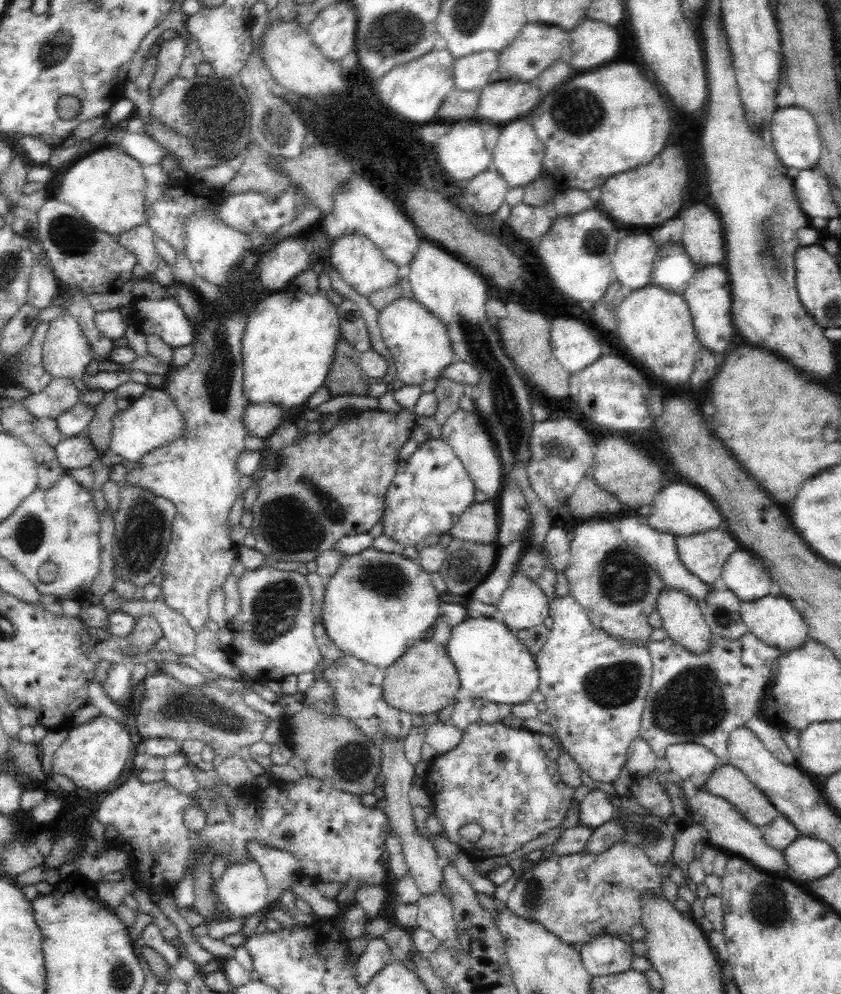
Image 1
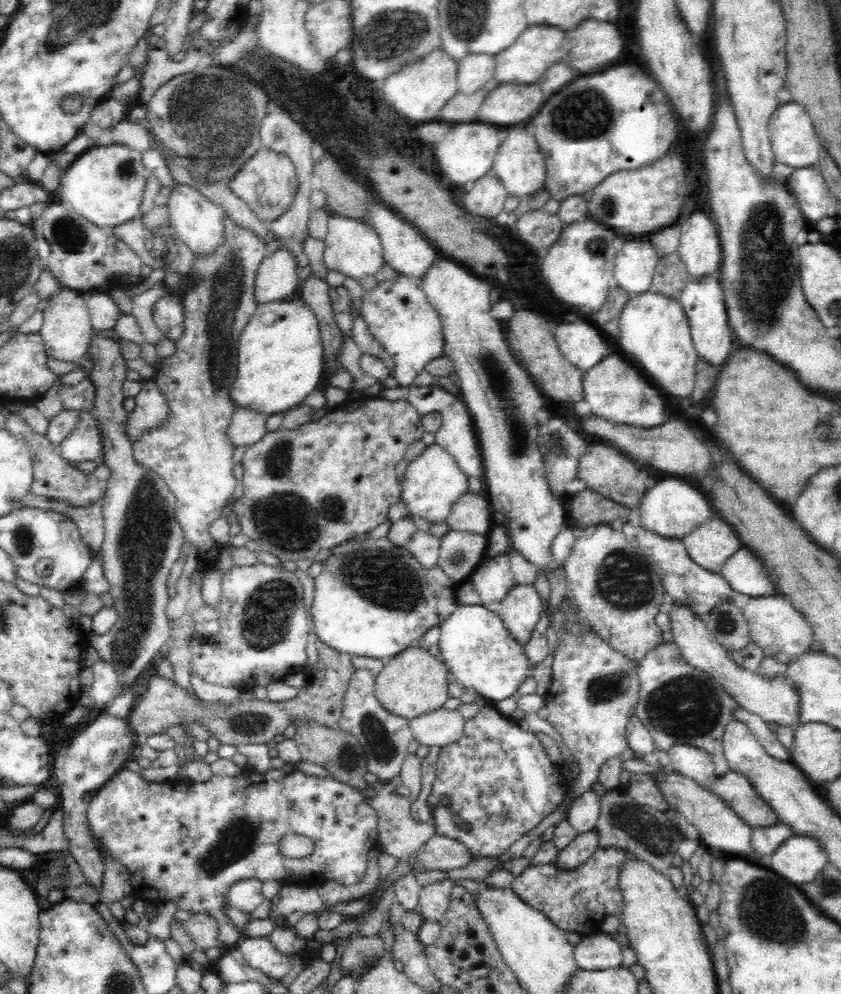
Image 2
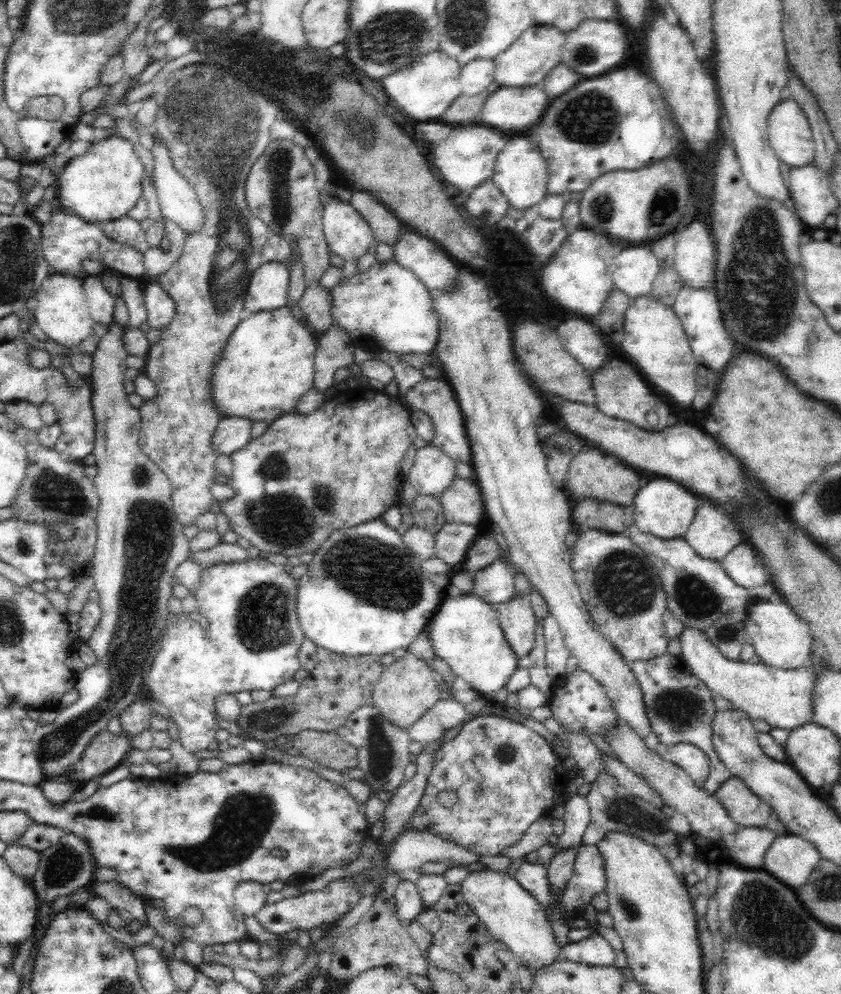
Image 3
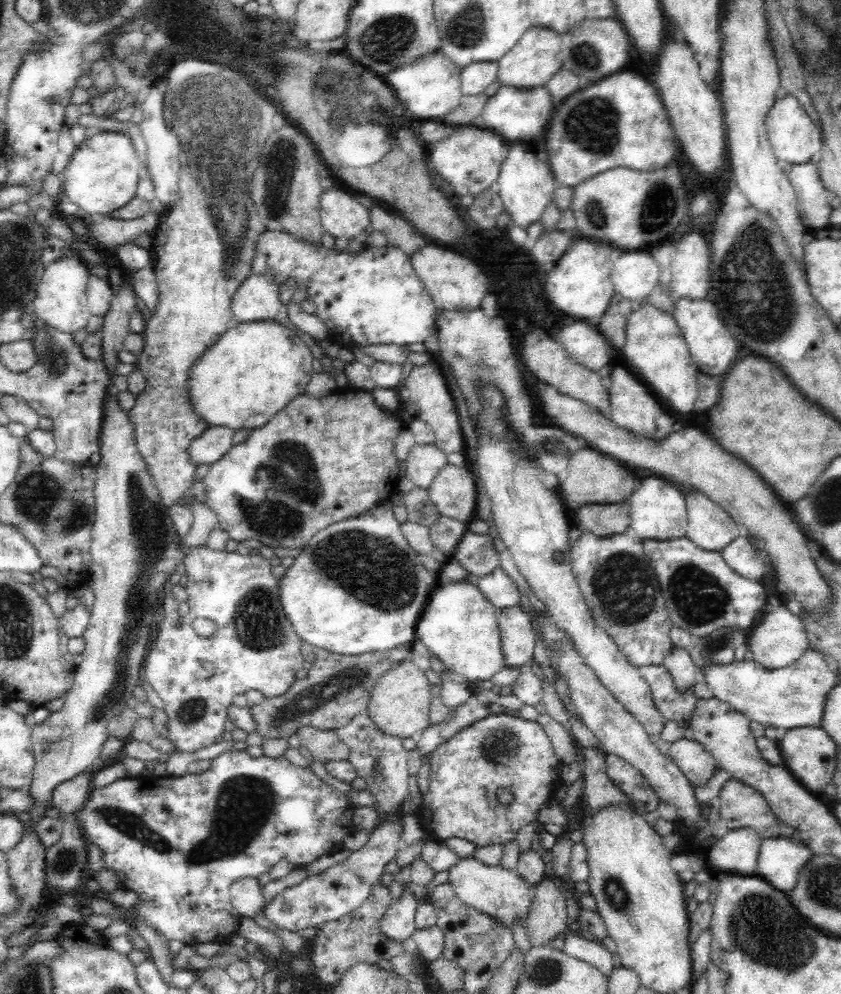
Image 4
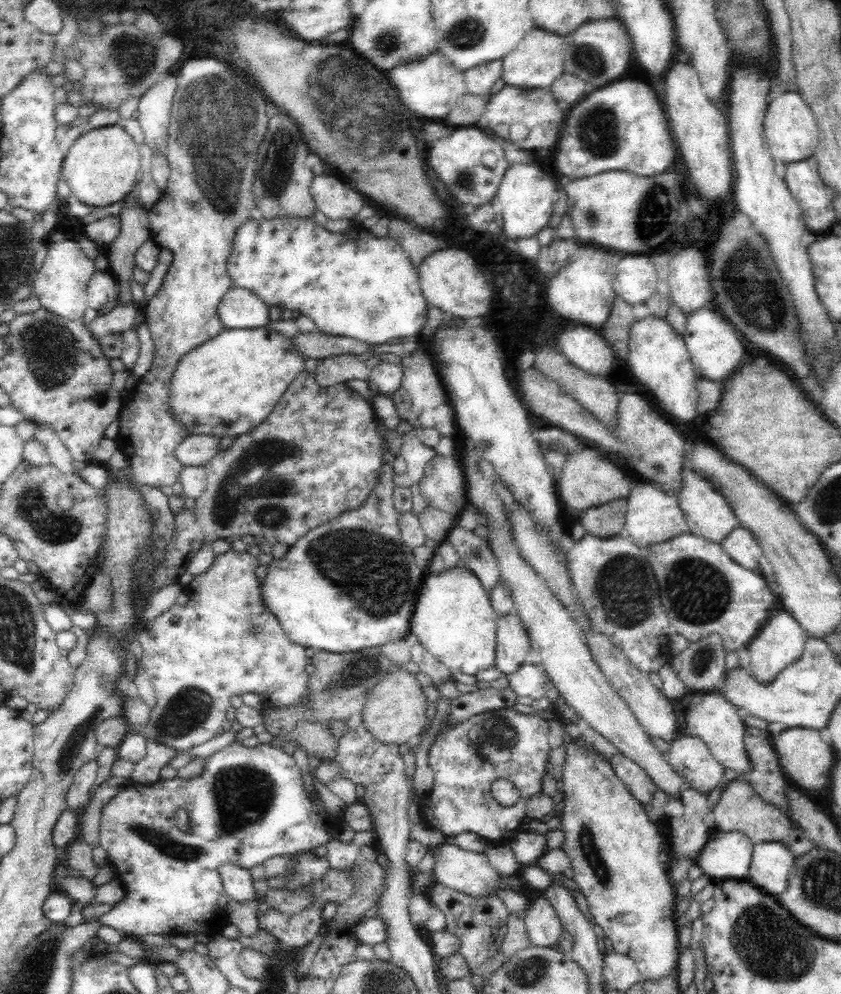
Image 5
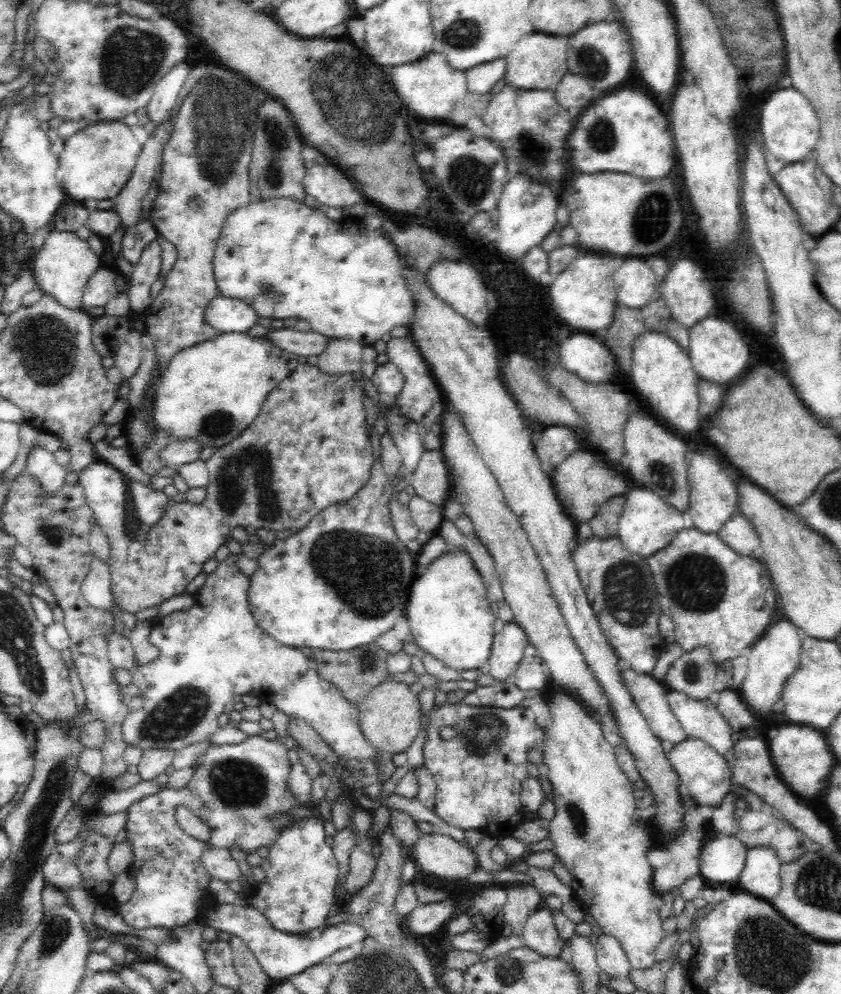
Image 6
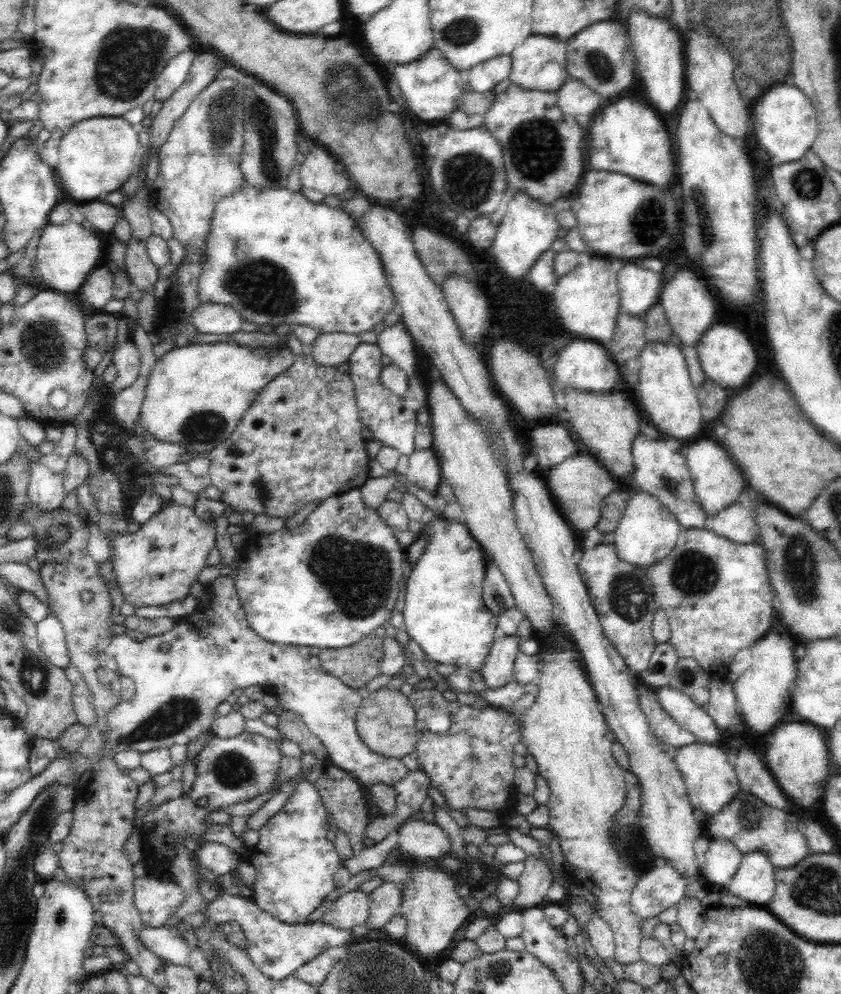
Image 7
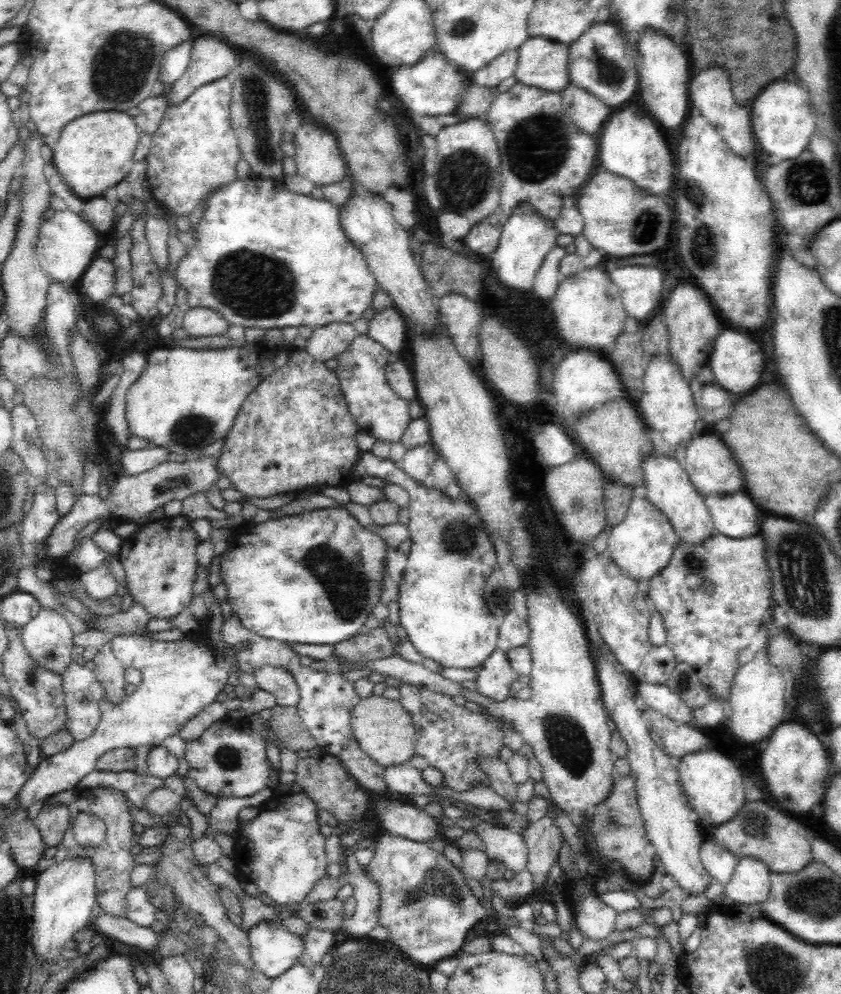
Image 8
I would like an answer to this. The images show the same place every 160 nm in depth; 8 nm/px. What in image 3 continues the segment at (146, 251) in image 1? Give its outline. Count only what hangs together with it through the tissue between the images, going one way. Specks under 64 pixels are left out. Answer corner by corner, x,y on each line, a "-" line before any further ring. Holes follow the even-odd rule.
124,216
113,221
98,223
98,225
108,235
108,238
116,242
135,248
141,253
149,249
140,223
133,218

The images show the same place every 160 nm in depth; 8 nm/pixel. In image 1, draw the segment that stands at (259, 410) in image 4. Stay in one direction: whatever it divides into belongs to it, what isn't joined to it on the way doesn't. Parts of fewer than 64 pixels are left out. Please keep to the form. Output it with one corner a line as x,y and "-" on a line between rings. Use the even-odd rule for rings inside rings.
318,288
316,294
302,290
268,294
262,302
252,306
242,332
244,396
253,404
271,403
299,409
314,392
325,386
340,339
338,307
330,301
326,290

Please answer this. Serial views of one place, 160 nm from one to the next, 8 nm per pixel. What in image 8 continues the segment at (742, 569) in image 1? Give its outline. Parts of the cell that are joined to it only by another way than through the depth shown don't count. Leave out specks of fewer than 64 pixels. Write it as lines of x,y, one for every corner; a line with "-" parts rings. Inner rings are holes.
735,492
705,498
714,528
729,538
748,538
760,534
760,518
753,498
744,492

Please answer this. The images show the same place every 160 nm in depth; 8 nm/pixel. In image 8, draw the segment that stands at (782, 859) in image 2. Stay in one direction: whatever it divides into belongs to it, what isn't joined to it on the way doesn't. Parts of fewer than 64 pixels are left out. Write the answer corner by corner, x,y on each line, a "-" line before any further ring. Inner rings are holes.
739,857
732,879
723,885
724,895
712,900
718,907
728,897
739,905
761,904
770,896
770,869
758,857

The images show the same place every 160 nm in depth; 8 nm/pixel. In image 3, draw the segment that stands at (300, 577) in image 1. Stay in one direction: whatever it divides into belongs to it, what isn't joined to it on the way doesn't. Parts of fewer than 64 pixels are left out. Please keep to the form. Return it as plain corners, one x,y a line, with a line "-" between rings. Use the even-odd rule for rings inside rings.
266,555
259,557
258,559
248,559
246,562
229,562
215,564
214,566
209,566
208,568
201,570
201,577
197,587
195,588
195,593
193,594
197,599
199,605
199,613
208,618
209,627
204,629
190,620
185,614
185,617
180,619
173,627
165,627
161,632
158,640
156,640
156,646
158,652
152,660
152,665
148,674
148,690
152,694
153,700
158,700
162,702
177,724
177,729
180,735
181,744
188,750
188,752
196,752
196,750
206,750
206,747
216,736
218,732
218,725
214,721
214,697
216,694
236,694
243,691
272,691
275,687
278,687
284,682
293,680
294,673
300,670
300,661
298,660
298,650
300,650
300,645
307,638
304,629
300,626
298,611
297,611
297,596
298,596
298,583
297,579
294,578
290,573
284,571
282,565
278,565
268,561

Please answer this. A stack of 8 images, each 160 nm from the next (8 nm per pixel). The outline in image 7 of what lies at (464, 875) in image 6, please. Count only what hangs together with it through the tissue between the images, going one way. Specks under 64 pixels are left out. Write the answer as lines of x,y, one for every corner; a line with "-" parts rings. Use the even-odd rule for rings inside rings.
423,818
410,820
399,827
399,846
403,854
420,862
437,862
452,856
450,837
436,823
426,822

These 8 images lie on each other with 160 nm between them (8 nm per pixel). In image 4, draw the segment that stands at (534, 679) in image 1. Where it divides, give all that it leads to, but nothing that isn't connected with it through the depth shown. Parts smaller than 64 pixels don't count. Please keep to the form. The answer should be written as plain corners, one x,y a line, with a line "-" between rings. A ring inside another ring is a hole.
467,580
448,584
439,583
431,592
418,624
416,624
416,638
427,646
430,654
437,656
442,661
445,668
464,676
469,685
475,685
477,681
490,681
496,672
506,668
500,629
495,615
496,610
495,606
480,592
480,589

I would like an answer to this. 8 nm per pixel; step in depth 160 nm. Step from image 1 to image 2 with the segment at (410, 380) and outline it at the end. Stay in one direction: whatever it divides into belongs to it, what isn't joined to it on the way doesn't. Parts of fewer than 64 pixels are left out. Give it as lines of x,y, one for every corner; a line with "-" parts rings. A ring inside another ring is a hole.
400,275
400,278
379,282
371,291
364,291
361,311
370,334
394,358
393,376
399,386
412,385
431,360
444,355
441,318
412,278

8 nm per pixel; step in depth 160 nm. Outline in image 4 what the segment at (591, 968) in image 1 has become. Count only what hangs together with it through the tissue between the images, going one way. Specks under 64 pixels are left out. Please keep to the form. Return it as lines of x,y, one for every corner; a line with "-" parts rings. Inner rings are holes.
566,930
565,934
566,944
563,952
567,956
577,960
592,962
602,974
608,977
611,975
611,972
615,969
612,964
613,955
608,952
602,942
594,942
586,938
574,936
573,931

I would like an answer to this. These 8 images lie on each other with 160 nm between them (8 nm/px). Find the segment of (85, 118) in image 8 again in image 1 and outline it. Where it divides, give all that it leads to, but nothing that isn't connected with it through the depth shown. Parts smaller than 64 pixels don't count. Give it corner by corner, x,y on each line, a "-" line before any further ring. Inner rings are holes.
102,146
101,148
90,151
85,156
78,157
76,162
62,176
60,190
54,192
54,198
60,202
68,203
93,228
101,230
113,237
135,229
136,226
147,222
145,178
142,167
128,153
118,152
116,146

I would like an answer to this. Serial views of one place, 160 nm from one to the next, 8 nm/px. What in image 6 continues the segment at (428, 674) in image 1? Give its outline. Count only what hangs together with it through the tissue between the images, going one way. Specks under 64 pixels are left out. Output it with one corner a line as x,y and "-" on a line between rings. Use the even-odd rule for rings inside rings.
386,680
376,686
361,703
356,705
359,712
359,723
368,742
381,753
396,754
406,752
418,732
420,732
419,695
410,691
408,684

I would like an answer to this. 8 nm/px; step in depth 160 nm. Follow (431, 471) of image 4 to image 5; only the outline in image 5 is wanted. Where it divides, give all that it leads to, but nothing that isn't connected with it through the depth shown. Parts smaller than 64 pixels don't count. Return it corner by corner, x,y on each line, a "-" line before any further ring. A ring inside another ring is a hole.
415,430
403,434
401,456
407,463
407,474
413,484
420,484
428,464
432,462
437,453
430,446
425,446
415,434

